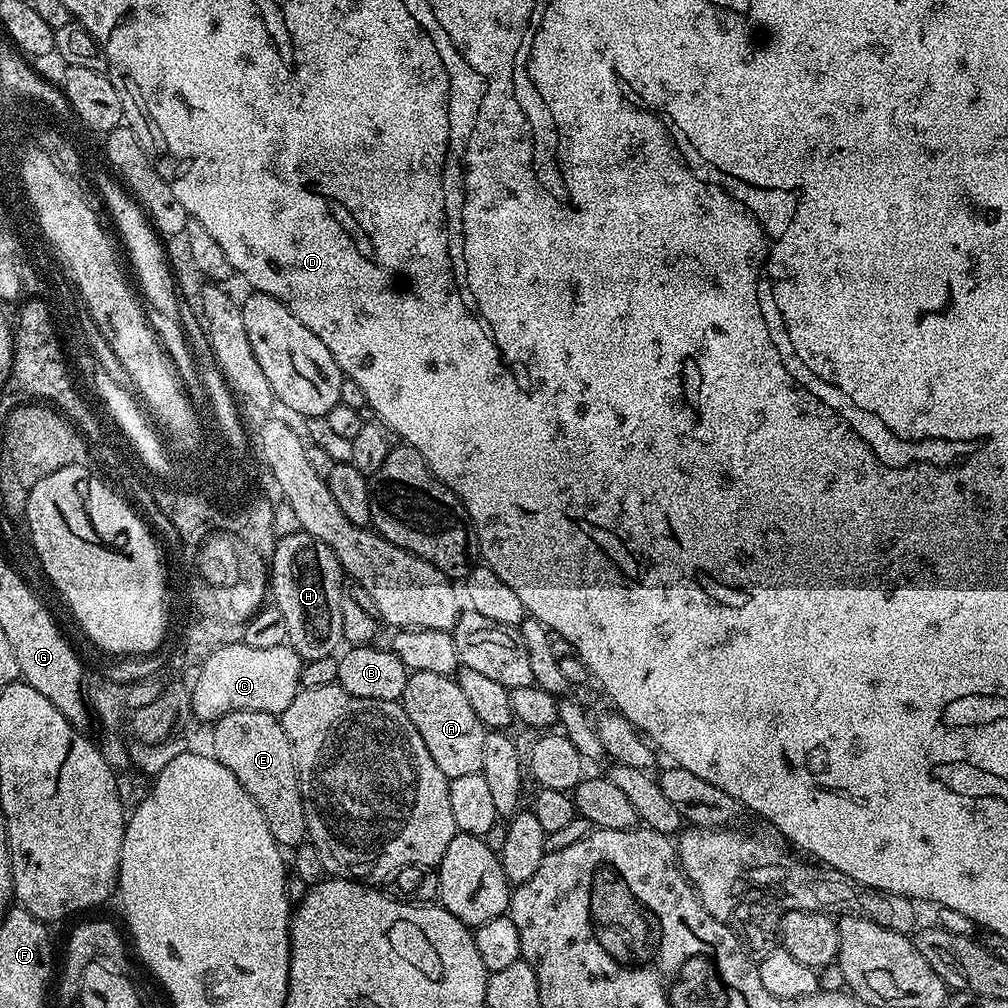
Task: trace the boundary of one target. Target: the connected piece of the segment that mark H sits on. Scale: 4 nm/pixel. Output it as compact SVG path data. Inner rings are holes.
M301 530L277 539L270 563L270 600L282 610L282 618L286 618L286 643L300 655L301 661L326 658L341 647L344 635L340 599L345 583L345 573L330 546L309 532Z

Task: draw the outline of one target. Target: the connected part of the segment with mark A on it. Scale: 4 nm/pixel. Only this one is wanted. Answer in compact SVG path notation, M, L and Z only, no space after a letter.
M412 672L406 682L402 703L414 730L422 734L434 766L442 770L449 780L463 778L465 774L482 772L482 748L486 729L484 723L474 714L474 706L466 699L466 694L456 685L452 676Z

